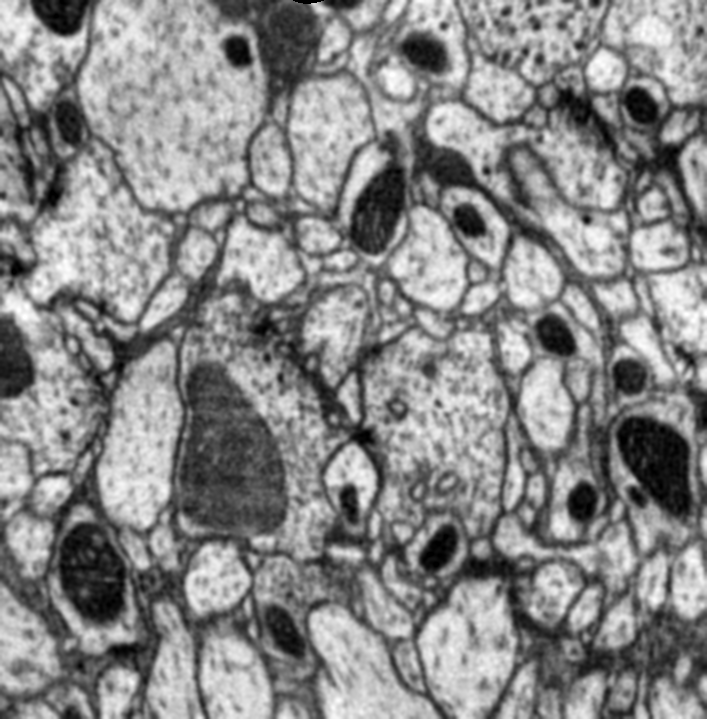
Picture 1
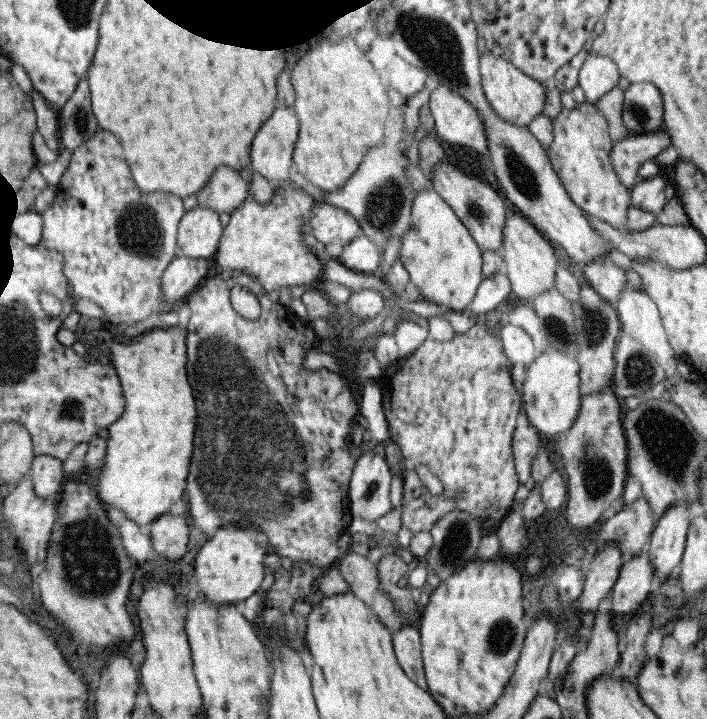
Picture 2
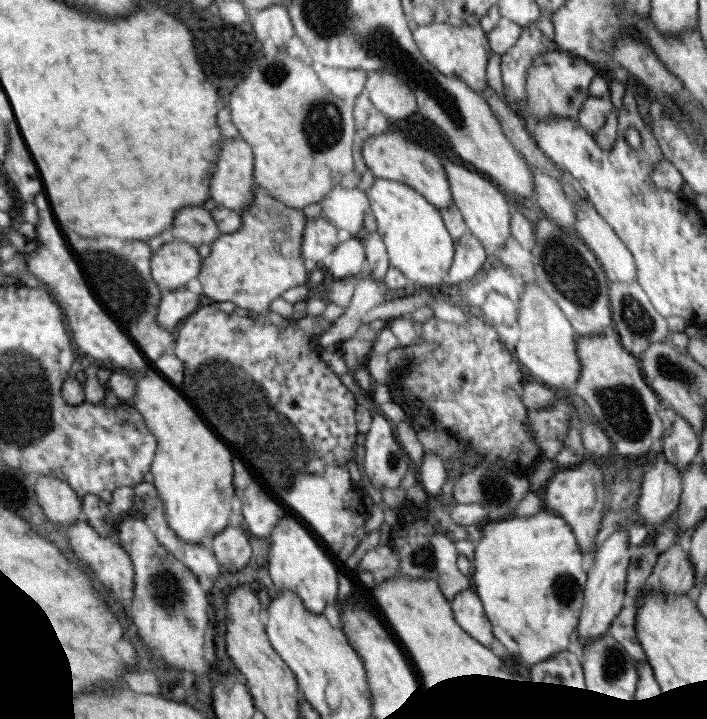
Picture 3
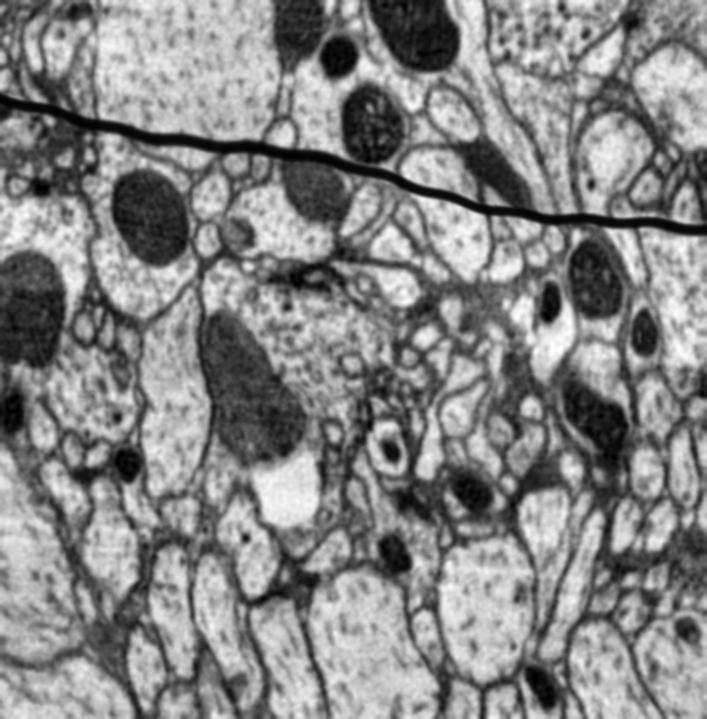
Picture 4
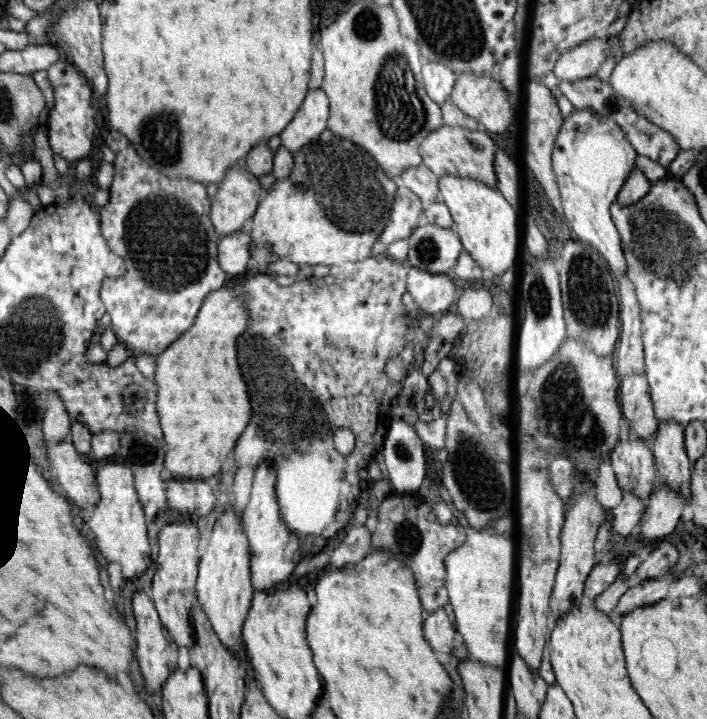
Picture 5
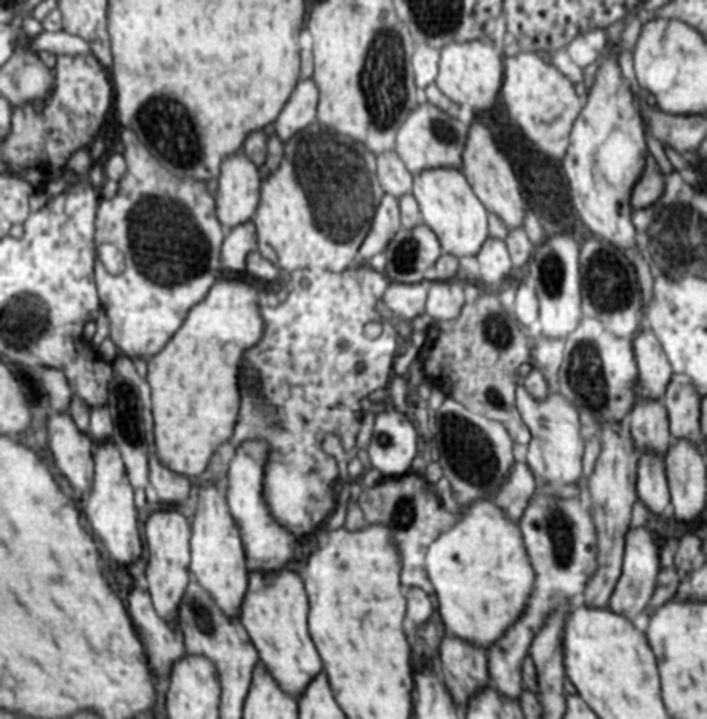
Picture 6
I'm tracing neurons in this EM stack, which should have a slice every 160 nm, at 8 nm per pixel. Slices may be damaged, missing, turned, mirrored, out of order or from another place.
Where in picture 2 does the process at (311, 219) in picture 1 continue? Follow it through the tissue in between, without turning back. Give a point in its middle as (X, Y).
(333, 226)

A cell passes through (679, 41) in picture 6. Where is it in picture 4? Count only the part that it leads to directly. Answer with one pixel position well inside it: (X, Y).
(682, 97)

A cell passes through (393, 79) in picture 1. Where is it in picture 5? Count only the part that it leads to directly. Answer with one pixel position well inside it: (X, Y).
(440, 78)

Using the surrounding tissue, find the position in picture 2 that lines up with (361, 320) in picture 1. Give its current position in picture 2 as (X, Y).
(368, 319)

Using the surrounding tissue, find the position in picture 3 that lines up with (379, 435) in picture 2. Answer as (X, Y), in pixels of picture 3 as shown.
(376, 424)

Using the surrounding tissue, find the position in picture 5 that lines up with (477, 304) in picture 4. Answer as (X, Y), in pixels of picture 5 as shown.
(495, 313)

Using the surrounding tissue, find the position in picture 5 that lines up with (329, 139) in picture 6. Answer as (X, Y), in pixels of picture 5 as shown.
(347, 140)

